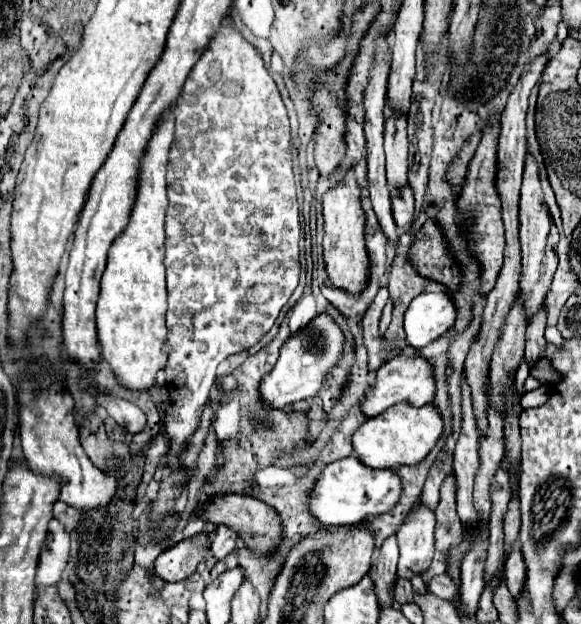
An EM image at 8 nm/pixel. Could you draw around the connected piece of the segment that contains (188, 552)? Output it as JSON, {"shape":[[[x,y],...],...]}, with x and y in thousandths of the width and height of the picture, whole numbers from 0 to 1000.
{"shape":[[[339,856],[277,885],[277,891],[263,901],[263,917],[284,933],[318,929],[336,917],[339,904],[356,891],[356,885],[360,885],[360,859]]]}

